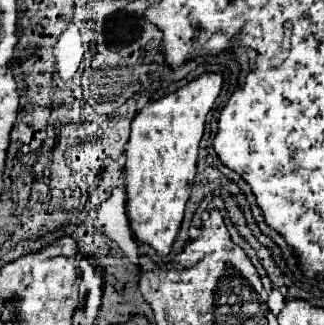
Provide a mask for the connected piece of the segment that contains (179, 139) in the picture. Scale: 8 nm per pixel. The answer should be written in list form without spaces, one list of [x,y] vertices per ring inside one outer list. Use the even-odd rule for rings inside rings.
[[[202,73],[178,91],[150,101],[132,121],[130,141],[126,143],[126,215],[134,237],[152,245],[160,257],[170,253],[178,235],[196,175],[206,115],[222,85],[222,73]]]

